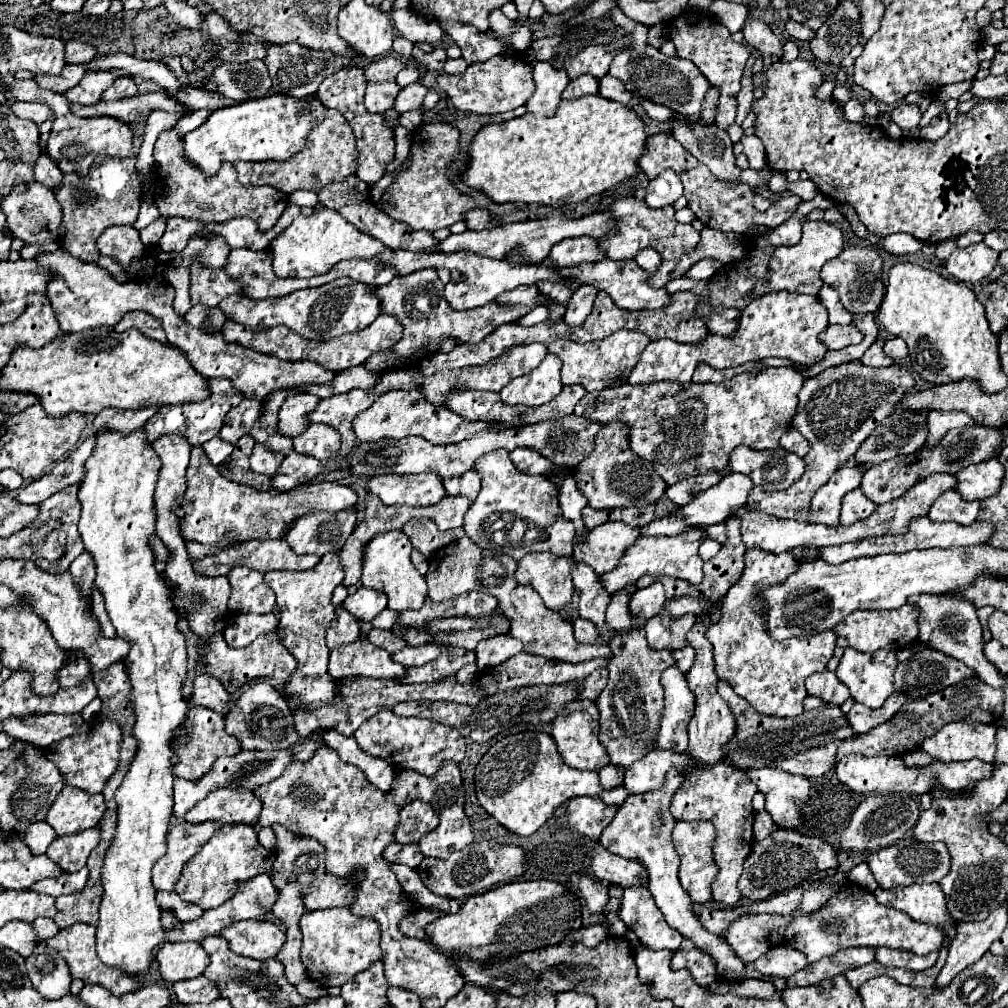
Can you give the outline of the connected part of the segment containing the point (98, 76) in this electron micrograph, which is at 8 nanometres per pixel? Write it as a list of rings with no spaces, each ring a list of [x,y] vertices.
[[[87,72],[83,76],[81,84],[73,86],[63,96],[69,102],[77,102],[77,104],[83,104],[83,106],[91,106],[91,104],[97,104],[97,100],[101,98],[101,92],[105,88],[109,88],[113,82],[115,82],[115,74],[113,72]]]

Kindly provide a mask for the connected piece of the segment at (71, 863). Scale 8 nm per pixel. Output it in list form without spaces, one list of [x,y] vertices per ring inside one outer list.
[[[99,826],[87,828],[71,836],[59,836],[47,848],[47,856],[57,862],[63,872],[77,872],[85,866],[91,850],[99,844]]]

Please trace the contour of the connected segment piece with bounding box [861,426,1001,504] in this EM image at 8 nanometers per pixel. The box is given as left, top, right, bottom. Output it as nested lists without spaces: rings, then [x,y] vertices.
[[[967,426],[949,432],[937,448],[921,448],[919,452],[911,456],[899,456],[893,460],[887,460],[871,470],[865,472],[861,488],[867,498],[871,498],[875,504],[889,502],[893,498],[899,498],[903,492],[913,488],[913,484],[919,478],[925,478],[935,472],[945,472],[945,474],[955,474],[961,468],[969,464],[983,462],[987,458],[993,458],[1001,452],[1001,432],[997,428],[985,428],[985,426]]]

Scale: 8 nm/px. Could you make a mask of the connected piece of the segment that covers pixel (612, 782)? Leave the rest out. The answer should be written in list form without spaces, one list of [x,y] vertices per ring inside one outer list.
[[[609,764],[609,766],[601,768],[599,778],[601,778],[601,784],[605,788],[615,788],[615,786],[623,784],[623,770],[617,768],[617,766],[613,766],[613,764]]]

